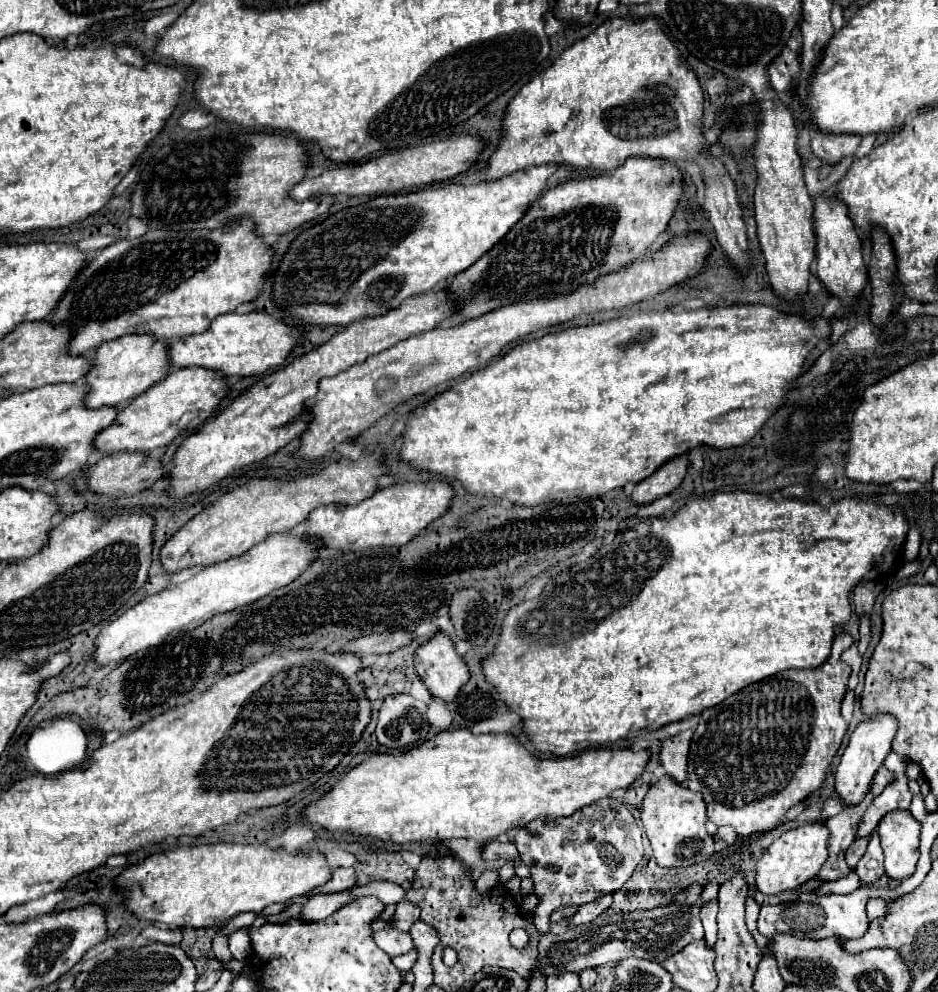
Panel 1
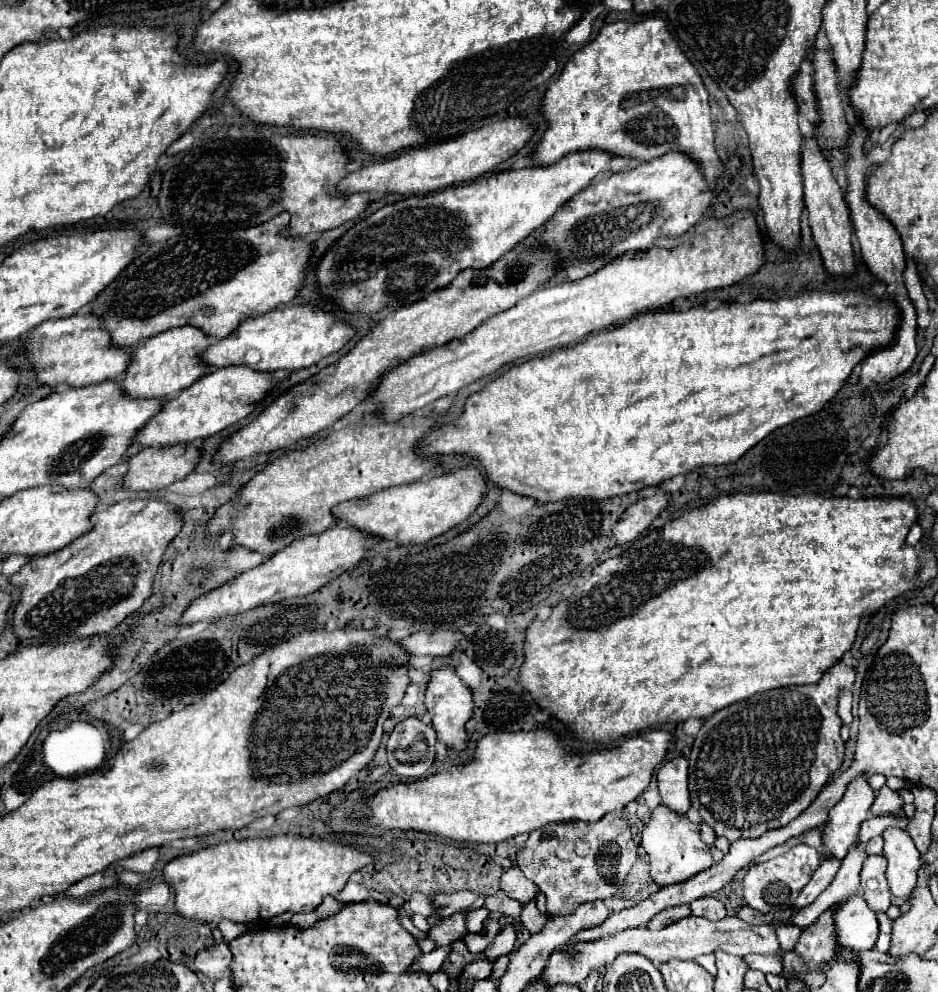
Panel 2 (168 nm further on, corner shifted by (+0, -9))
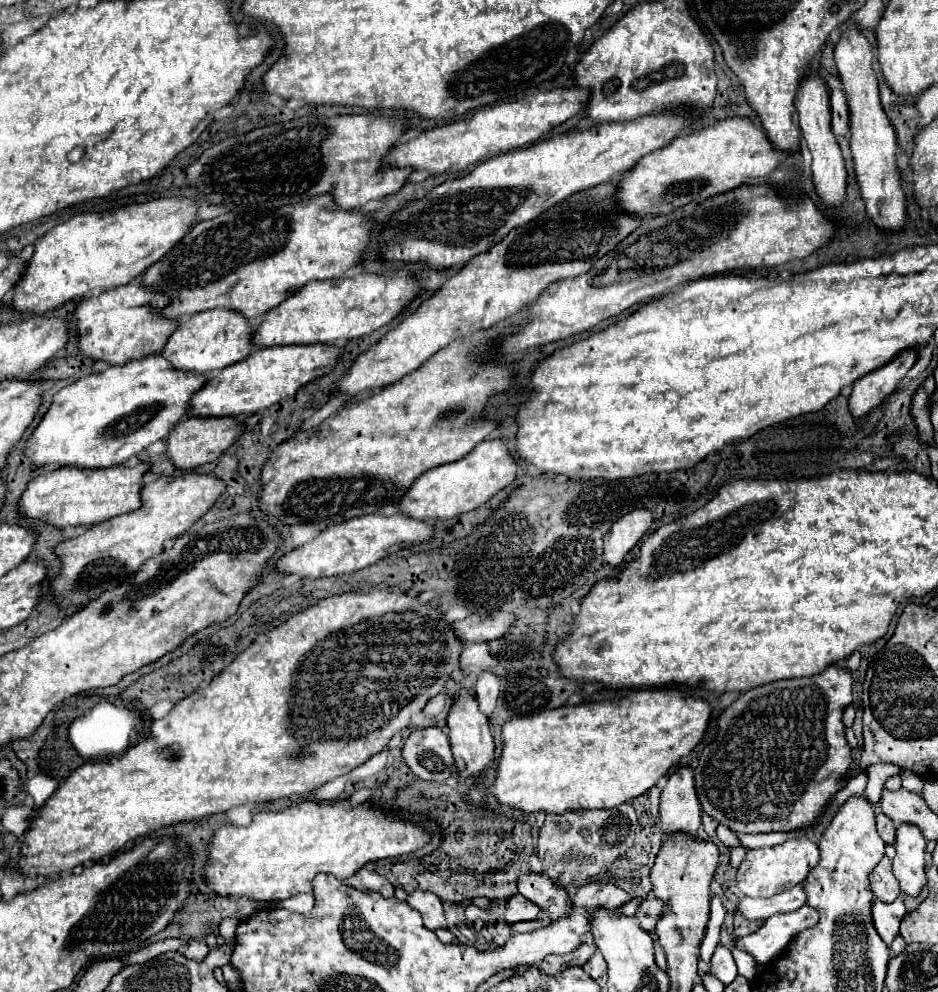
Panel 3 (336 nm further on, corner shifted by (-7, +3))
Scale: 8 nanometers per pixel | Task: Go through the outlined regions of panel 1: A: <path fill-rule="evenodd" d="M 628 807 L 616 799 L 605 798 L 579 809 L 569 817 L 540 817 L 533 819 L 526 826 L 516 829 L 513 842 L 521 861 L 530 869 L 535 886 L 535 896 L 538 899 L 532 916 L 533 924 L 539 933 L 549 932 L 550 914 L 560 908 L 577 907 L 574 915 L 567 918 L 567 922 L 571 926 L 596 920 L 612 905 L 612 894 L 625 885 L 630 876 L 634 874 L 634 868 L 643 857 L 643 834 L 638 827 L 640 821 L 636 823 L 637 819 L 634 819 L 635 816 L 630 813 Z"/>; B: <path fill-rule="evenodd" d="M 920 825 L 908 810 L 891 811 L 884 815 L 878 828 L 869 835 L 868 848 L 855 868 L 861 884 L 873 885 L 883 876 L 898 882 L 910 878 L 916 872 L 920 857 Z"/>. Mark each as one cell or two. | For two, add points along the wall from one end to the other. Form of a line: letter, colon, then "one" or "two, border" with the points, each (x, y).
A: two, border (611, 894), (608, 893), (593, 901), (585, 902), (577, 908)
B: two, border (876, 830), (884, 856), (885, 875)

